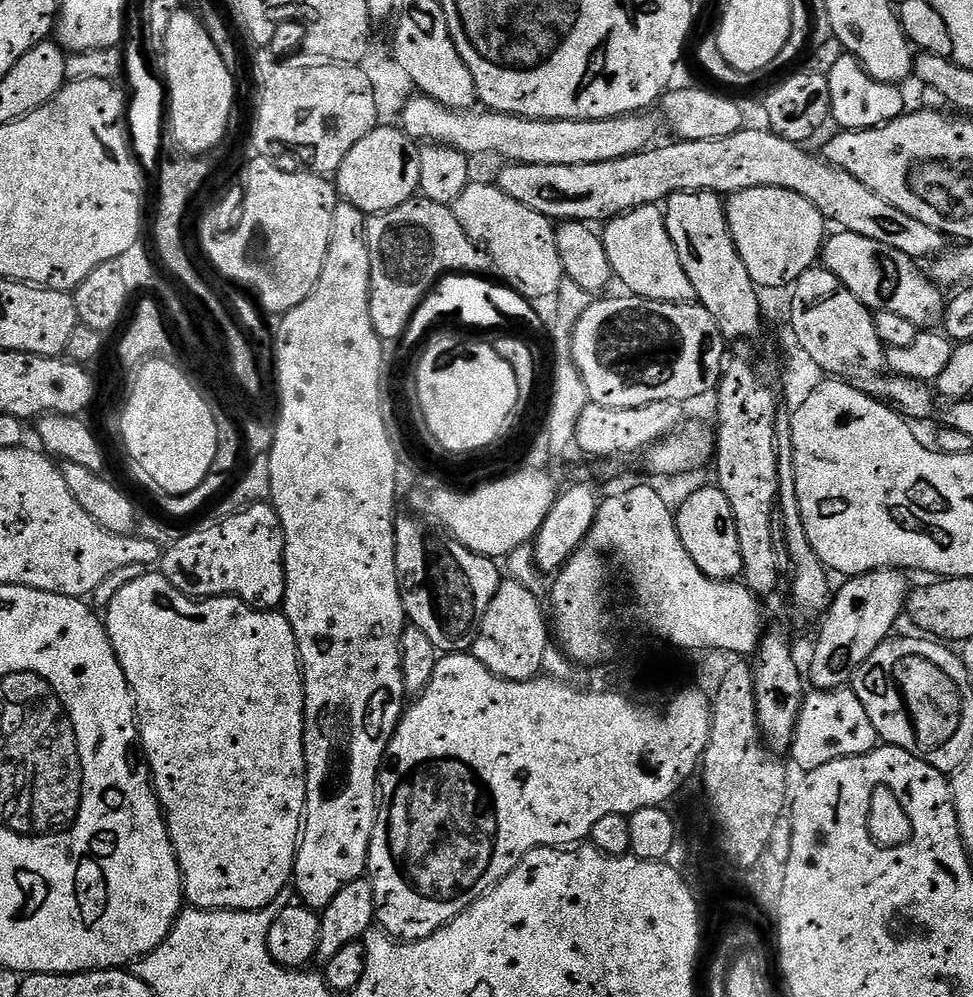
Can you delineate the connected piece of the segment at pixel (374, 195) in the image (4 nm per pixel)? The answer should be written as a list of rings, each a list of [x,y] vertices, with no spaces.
[[[378,126],[342,162],[334,174],[337,193],[347,203],[362,213],[379,214],[389,212],[408,203],[417,195],[420,186],[420,148],[399,127]]]

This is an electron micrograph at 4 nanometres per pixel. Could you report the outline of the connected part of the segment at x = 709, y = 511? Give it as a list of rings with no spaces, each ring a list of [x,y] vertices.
[[[719,486],[700,488],[692,492],[675,509],[678,538],[682,538],[682,546],[686,546],[686,554],[694,558],[698,570],[712,580],[735,581],[742,573],[742,554],[738,550],[738,530],[734,526],[734,510],[730,510],[730,502],[726,502],[726,494],[722,494]]]

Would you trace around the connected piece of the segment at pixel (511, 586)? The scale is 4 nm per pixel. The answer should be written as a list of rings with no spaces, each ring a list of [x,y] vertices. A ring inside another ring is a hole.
[[[501,579],[490,606],[486,606],[480,629],[476,632],[476,640],[470,649],[471,655],[476,656],[482,666],[503,680],[531,680],[541,675],[544,655],[550,647],[550,622],[545,609],[544,612],[540,609],[536,594],[533,589],[517,580]]]

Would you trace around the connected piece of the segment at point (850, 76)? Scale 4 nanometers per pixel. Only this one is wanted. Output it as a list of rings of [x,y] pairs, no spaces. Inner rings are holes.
[[[840,54],[840,57],[832,64],[832,69],[827,69],[828,85],[830,86],[830,106],[832,114],[831,123],[840,130],[863,130],[865,128],[879,128],[881,124],[889,124],[897,120],[899,116],[905,115],[904,96],[901,89],[895,84],[883,84],[878,82],[867,72],[855,56]]]

